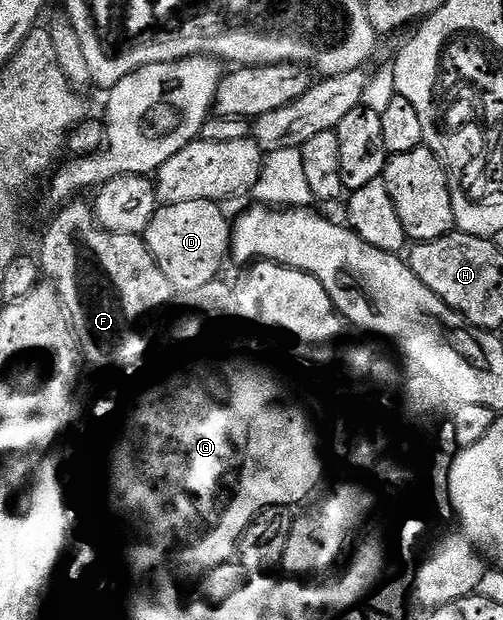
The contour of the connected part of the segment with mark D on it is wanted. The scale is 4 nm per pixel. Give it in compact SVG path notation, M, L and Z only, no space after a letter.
M197 199L162 204L141 238L157 265L161 265L161 273L169 277L172 288L182 293L205 285L205 281L220 274L219 266L231 250L231 228L232 224L223 216L223 207L216 200Z

